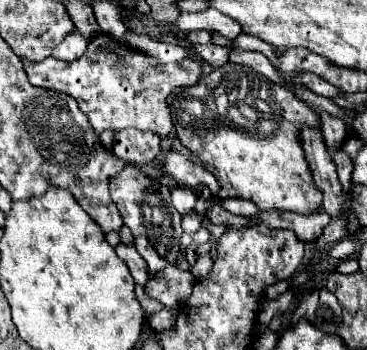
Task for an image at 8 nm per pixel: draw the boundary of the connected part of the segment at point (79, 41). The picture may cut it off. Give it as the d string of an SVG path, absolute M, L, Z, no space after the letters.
M76 31L76 33L70 33L54 51L52 51L52 55L56 57L56 59L62 59L62 61L74 61L74 59L78 59L81 57L88 46L88 41Z

